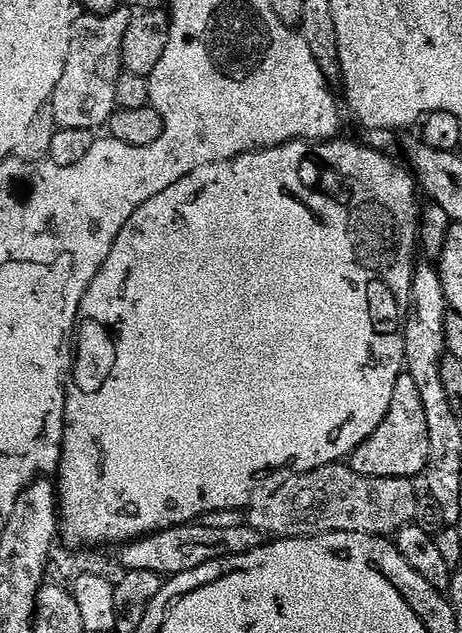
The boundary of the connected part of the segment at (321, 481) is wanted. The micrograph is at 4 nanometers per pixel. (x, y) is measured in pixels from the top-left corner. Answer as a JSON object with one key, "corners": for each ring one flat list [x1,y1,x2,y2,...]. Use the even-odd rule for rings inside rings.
{"corners":[[340,462,337,464,326,464,324,468,318,468,312,472,306,472,300,476,295,476,289,482,285,482,285,486,281,486,271,496,266,496,265,499,260,500,258,504,254,505,249,512,250,527,258,529,264,534,274,534,279,538,286,538,289,536,316,536,317,534,325,534,326,532,364,532,370,536,385,536,390,537,392,534,398,533,400,528,407,526,416,519,415,515,420,515,420,501,421,494,415,489,416,481,411,478,381,478,366,476,365,474,357,473,351,468,350,463]]}

